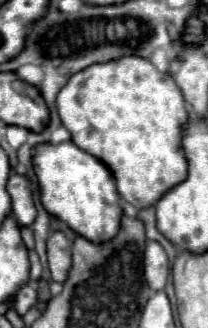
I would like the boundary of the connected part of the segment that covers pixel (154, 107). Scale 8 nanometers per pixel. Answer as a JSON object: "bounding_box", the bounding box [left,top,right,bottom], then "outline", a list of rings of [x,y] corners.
{"bounding_box":[56,56,190,210],"outline":[[[126,56],[126,58],[122,58],[122,60],[112,60],[110,64],[92,64],[90,68],[84,68],[82,72],[70,76],[66,88],[62,88],[62,92],[58,94],[56,104],[58,104],[58,114],[60,114],[62,124],[64,124],[64,126],[70,130],[70,134],[72,134],[72,142],[74,142],[80,150],[92,154],[94,158],[98,158],[100,162],[104,162],[104,164],[110,168],[110,172],[112,172],[114,178],[116,178],[116,186],[118,186],[120,196],[122,196],[128,204],[132,204],[136,210],[154,206],[170,188],[174,188],[174,186],[180,184],[182,180],[186,180],[186,176],[188,176],[188,162],[186,162],[184,148],[182,148],[182,128],[184,128],[184,124],[188,122],[190,112],[186,110],[184,94],[182,94],[182,90],[176,86],[176,82],[172,80],[172,76],[160,72],[150,60],[142,60],[140,56]]]}

